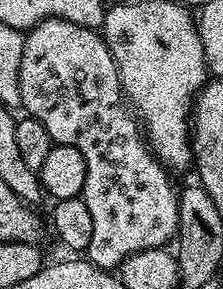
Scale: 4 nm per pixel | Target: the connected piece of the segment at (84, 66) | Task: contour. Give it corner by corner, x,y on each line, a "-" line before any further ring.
47,18
40,22
24,34
18,88
23,113
37,118
42,128
50,132
53,143
78,148
86,160
86,184
82,197
94,220
94,236
90,236
87,261
100,270
112,272
134,252
167,247
180,229
180,196
177,187
172,187
168,179
169,171
152,153
137,115
122,97
116,62
103,37
93,27
79,26
70,20

